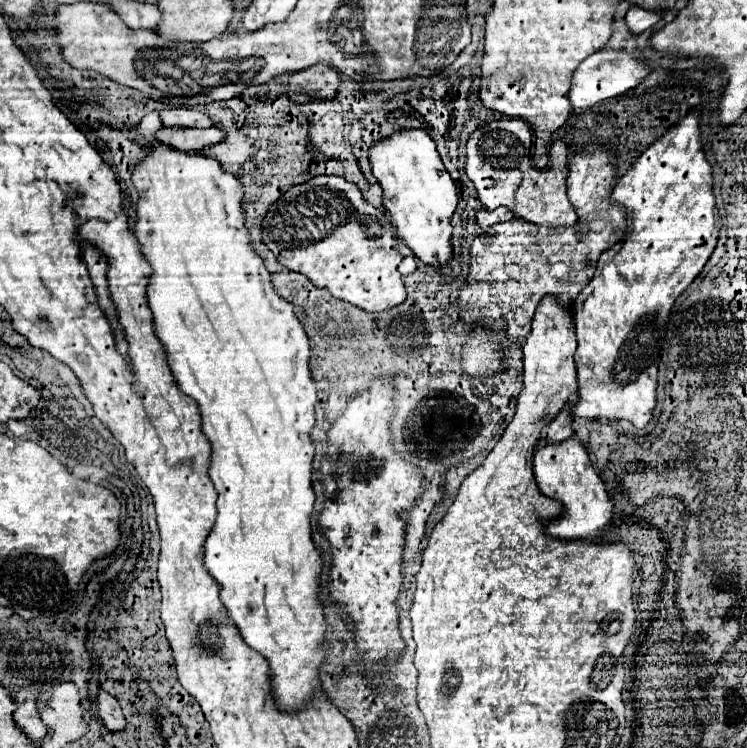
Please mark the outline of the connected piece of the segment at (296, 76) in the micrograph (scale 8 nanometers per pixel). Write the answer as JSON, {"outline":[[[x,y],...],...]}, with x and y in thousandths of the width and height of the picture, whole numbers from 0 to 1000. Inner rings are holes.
{"outline":[[[426,86],[407,96],[394,96],[386,102],[386,131],[391,134],[391,139],[444,134],[452,126],[452,115],[452,96]]]}

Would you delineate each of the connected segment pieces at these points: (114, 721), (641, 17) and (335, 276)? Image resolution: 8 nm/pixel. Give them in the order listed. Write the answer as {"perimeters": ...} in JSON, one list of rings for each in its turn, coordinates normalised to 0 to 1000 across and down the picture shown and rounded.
{"perimeters":[[[[134,922],[134,930],[131,930],[131,949],[134,949],[134,960],[139,971],[147,979],[163,979],[169,973],[169,960],[163,955],[158,936],[139,922]]],[[[843,11],[841,19],[838,19],[838,32],[843,37],[843,43],[849,45],[857,45],[867,37],[873,37],[873,32],[878,32],[881,27],[886,24],[884,16],[867,16],[867,13],[859,13],[859,11]]],[[[509,278],[506,294],[501,294],[501,299],[487,299],[487,294],[450,297],[434,289],[434,302],[428,302],[434,305],[434,316],[428,316],[428,321],[418,321],[418,326],[391,326],[386,332],[359,334],[380,358],[407,366],[423,385],[436,385],[447,398],[490,417],[514,417],[544,401],[544,385],[533,364],[533,353],[541,342],[533,337],[535,326],[522,283]]]]}

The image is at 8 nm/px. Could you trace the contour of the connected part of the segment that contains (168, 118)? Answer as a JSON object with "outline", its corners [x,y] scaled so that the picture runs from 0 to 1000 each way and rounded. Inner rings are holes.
{"outline":[[[252,144],[217,147],[214,150],[214,160],[217,160],[217,168],[222,168],[222,171],[230,171],[230,168],[241,168],[241,171],[281,171],[284,168],[284,160],[278,158],[278,152],[262,150],[262,147],[252,147]]]}

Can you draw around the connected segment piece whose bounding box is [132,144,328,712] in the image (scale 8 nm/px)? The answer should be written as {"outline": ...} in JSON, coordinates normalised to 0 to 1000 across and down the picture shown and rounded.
{"outline":[[[201,193],[203,201],[198,209],[179,225],[177,243],[185,254],[185,297],[182,297],[182,316],[187,324],[187,334],[193,345],[203,356],[203,372],[198,382],[198,404],[201,414],[206,420],[206,439],[209,449],[214,452],[225,487],[233,497],[233,505],[246,527],[260,532],[270,551],[270,575],[278,583],[284,594],[284,615],[281,615],[281,639],[286,644],[286,652],[292,658],[292,695],[278,714],[276,722],[276,741],[273,754],[278,765],[295,778],[295,799],[308,818],[308,829],[321,842],[327,858],[345,869],[359,885],[364,896],[364,928],[369,933],[372,947],[391,952],[404,949],[412,936],[420,930],[420,925],[428,920],[428,888],[439,872],[439,858],[434,856],[436,832],[431,824],[431,807],[426,802],[426,778],[428,778],[428,762],[431,762],[431,741],[420,730],[415,719],[415,684],[420,679],[420,655],[418,655],[418,612],[420,612],[420,594],[415,588],[415,575],[420,570],[420,543],[423,543],[423,516],[418,511],[415,495],[412,495],[412,449],[394,422],[391,409],[383,401],[375,401],[369,396],[364,380],[361,380],[361,364],[356,361],[353,350],[345,340],[337,334],[335,310],[327,302],[327,283],[321,278],[327,249],[313,233],[297,230],[292,214],[252,203],[236,203],[230,198],[220,198],[220,193]]]}

